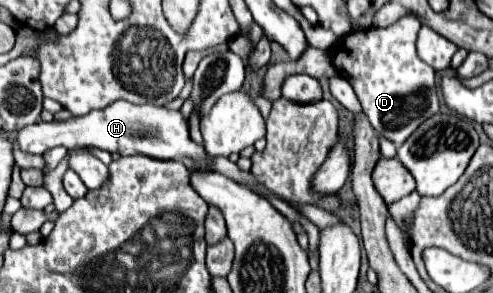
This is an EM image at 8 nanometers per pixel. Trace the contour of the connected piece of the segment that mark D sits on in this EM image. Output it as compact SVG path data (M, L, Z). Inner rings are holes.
M404 16L388 28L366 28L362 32L350 32L336 40L328 50L334 68L354 88L356 98L362 104L374 130L402 146L404 140L430 116L438 112L438 90L434 70L424 64L416 54L416 36L420 30L416 16Z

